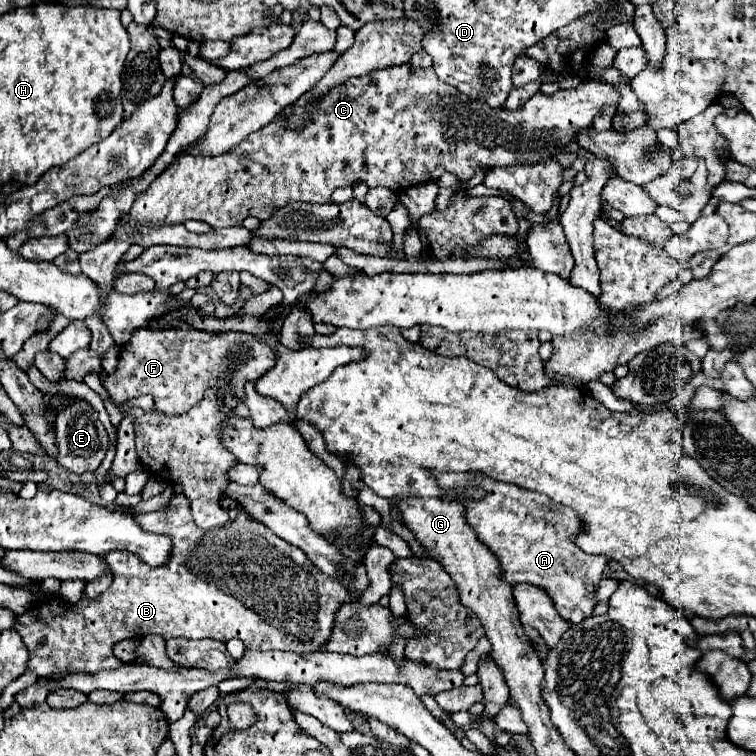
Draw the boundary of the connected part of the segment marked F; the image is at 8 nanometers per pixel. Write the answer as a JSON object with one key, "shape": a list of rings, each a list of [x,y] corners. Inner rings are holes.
{"shape":[[[176,325],[176,329],[138,329],[132,339],[120,347],[120,359],[114,373],[109,374],[104,382],[105,388],[115,403],[151,395],[154,397],[156,409],[172,415],[186,413],[192,405],[200,401],[204,391],[210,385],[218,389],[224,383],[230,383],[238,395],[242,395],[242,387],[246,381],[260,379],[268,369],[276,363],[274,351],[258,337],[248,337],[246,333],[224,333],[224,337],[212,337],[212,333],[200,333],[196,329],[184,329],[184,325]]]}

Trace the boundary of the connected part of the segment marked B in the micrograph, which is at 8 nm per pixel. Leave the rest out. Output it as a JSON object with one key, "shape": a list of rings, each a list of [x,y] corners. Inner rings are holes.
{"shape":[[[172,493],[172,497],[164,503],[164,509],[142,513],[134,519],[142,529],[172,539],[172,553],[164,565],[150,567],[134,553],[112,551],[108,553],[108,565],[112,567],[114,579],[108,591],[100,593],[96,599],[82,597],[76,605],[62,597],[44,595],[44,603],[34,601],[26,613],[16,615],[12,629],[18,631],[28,647],[28,669],[38,677],[48,677],[48,673],[66,669],[88,673],[116,669],[120,663],[112,655],[112,645],[120,639],[144,637],[148,633],[158,633],[164,639],[208,637],[216,641],[230,641],[236,637],[244,641],[246,649],[314,653],[324,645],[324,641],[328,641],[340,601],[350,597],[342,583],[320,573],[298,547],[282,541],[264,523],[248,519],[244,511],[240,511],[232,523],[202,531],[192,521],[188,499],[182,493]]]}

